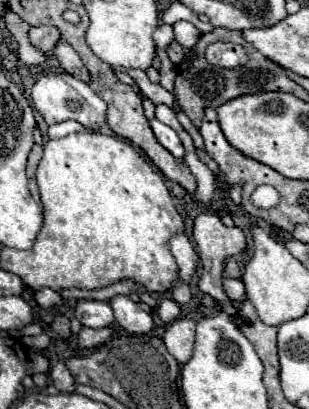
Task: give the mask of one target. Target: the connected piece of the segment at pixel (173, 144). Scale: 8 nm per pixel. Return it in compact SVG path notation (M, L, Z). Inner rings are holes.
M150 120L150 126L152 126L152 130L154 130L154 134L156 134L156 138L158 138L158 142L168 150L168 152L172 152L176 158L184 158L184 148L182 148L182 142L180 142L180 138L176 136L176 132L170 128L170 126L166 126L166 124L162 124L160 120Z

